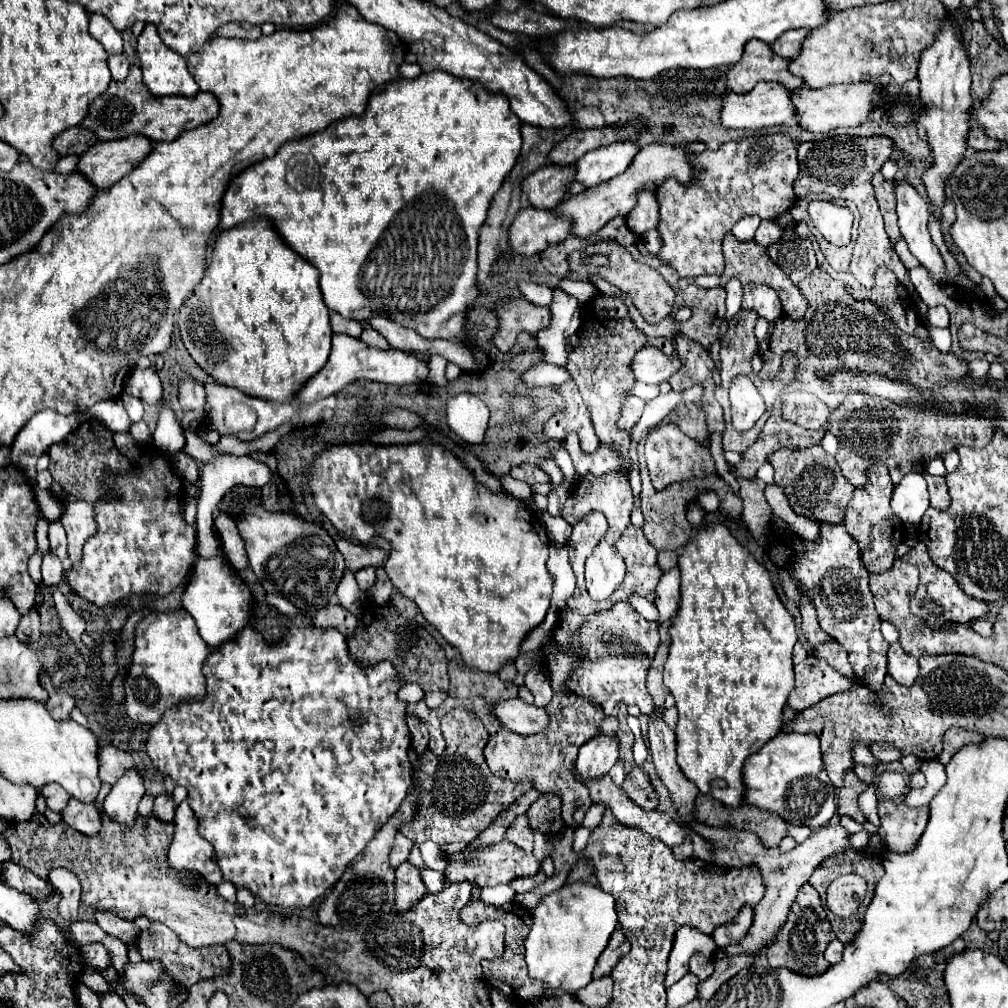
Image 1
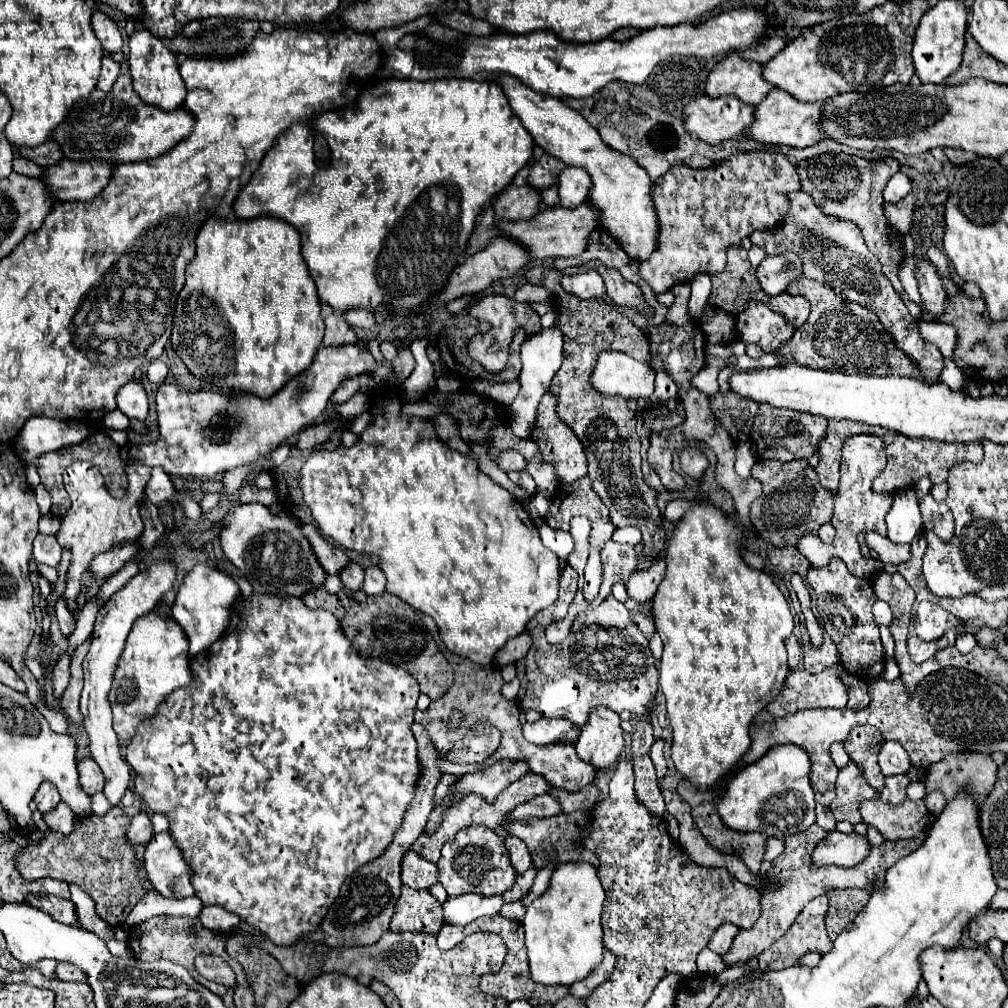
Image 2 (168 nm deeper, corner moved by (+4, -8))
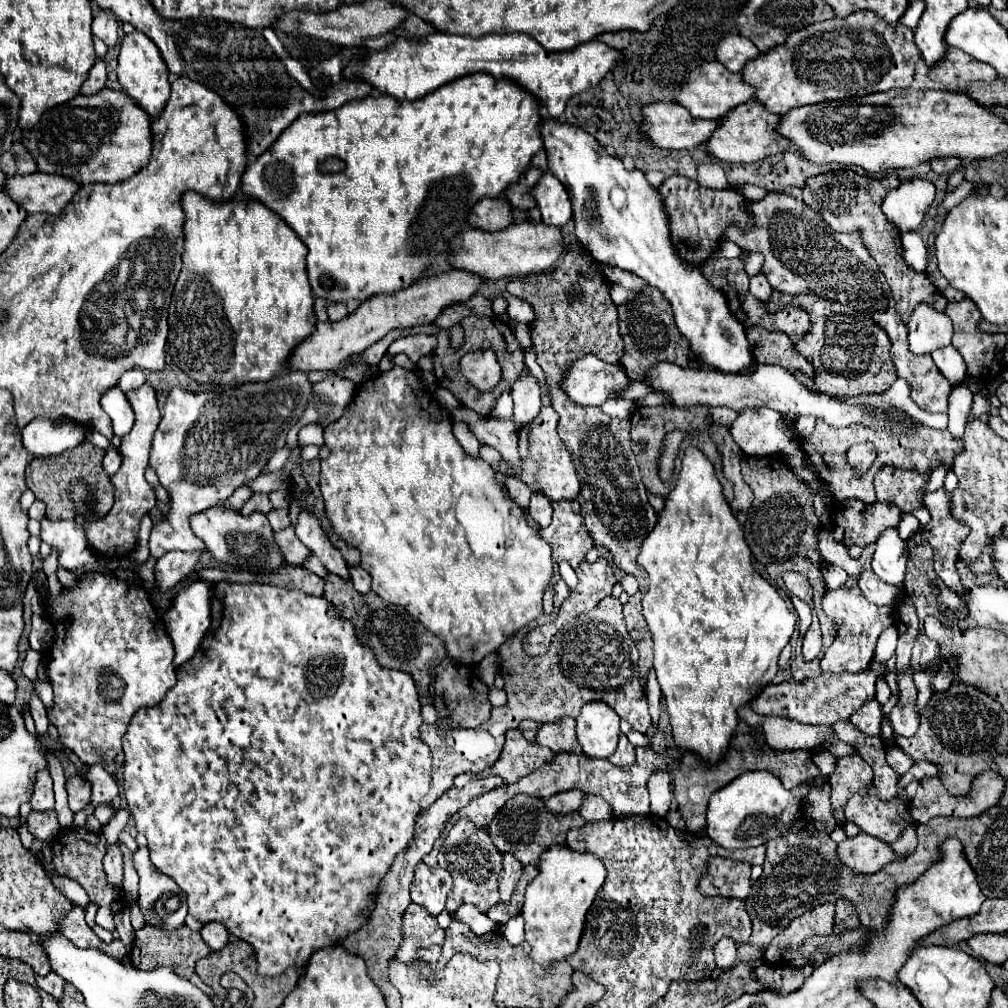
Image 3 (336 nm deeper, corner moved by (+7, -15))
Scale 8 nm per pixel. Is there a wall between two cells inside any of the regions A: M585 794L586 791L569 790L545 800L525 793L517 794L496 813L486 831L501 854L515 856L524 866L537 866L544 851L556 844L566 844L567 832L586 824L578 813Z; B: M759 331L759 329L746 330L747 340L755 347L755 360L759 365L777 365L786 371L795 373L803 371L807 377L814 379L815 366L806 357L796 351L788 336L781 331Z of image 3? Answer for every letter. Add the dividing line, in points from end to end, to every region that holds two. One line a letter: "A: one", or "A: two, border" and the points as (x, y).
A: two, border (544, 800), (544, 804), (554, 813), (577, 812)
B: one

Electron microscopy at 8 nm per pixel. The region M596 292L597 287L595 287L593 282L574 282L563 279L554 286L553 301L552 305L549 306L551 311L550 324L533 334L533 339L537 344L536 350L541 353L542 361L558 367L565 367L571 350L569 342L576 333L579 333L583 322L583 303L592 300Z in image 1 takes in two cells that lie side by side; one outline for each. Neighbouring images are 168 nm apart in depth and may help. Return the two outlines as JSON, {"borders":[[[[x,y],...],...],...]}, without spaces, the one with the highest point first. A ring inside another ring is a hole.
{"borders":[[[[563,279],[554,286],[554,289],[561,290],[568,296],[572,296],[572,298],[576,298],[580,303],[588,302],[588,300],[592,300],[597,292],[597,287],[595,287],[593,282],[579,282]]],[[[554,289],[552,305],[549,306],[551,311],[550,324],[546,328],[541,328],[533,334],[533,339],[536,341],[536,350],[541,353],[541,359],[548,364],[553,364],[558,367],[565,367],[567,359],[571,350],[569,342],[576,333],[579,333],[583,322],[582,307],[583,303],[580,303],[576,298],[568,296],[561,290]]]]}

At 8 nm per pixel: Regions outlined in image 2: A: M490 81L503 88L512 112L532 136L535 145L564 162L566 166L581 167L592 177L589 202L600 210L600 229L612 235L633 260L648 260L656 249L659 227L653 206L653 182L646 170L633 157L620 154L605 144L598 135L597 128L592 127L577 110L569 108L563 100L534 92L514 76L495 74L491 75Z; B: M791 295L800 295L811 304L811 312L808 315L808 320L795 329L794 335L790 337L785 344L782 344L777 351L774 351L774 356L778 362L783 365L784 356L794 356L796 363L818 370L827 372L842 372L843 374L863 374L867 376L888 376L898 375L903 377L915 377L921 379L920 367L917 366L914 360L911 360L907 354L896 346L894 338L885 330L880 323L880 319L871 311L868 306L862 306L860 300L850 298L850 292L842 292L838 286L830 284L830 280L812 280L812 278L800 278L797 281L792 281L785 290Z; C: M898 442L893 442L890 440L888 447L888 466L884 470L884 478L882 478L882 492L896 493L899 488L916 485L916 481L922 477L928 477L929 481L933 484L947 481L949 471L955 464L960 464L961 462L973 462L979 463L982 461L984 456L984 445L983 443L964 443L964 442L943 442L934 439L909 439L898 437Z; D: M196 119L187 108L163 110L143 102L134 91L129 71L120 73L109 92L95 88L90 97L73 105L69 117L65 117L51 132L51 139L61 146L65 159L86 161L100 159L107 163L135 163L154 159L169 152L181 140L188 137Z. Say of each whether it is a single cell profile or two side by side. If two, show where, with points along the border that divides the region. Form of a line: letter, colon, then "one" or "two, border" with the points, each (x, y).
A: one
B: one
C: one
D: one

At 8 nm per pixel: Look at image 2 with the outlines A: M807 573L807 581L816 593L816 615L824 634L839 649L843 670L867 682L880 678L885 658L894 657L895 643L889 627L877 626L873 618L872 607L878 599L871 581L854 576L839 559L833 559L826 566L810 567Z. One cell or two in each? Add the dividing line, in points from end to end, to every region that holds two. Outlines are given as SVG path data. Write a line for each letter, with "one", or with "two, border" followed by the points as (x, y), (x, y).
A: two, border (879, 627), (880, 641), (885, 657)

